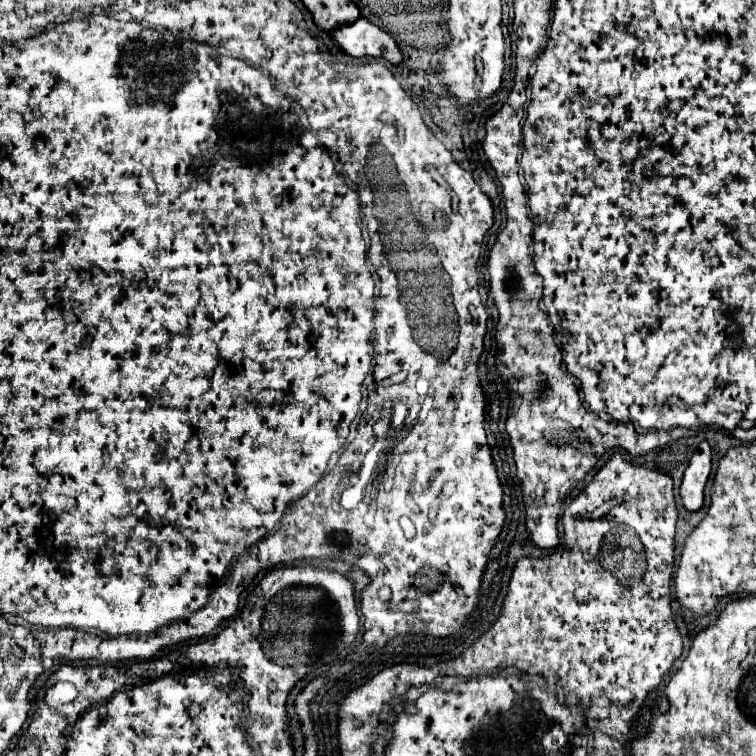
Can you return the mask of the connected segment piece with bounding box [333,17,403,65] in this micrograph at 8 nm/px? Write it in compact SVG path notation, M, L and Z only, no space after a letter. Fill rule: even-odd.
M359 17L357 23L339 27L333 31L333 39L341 45L341 49L347 55L353 57L383 57L393 65L401 65L403 55L395 43L395 39L367 21L365 17Z

